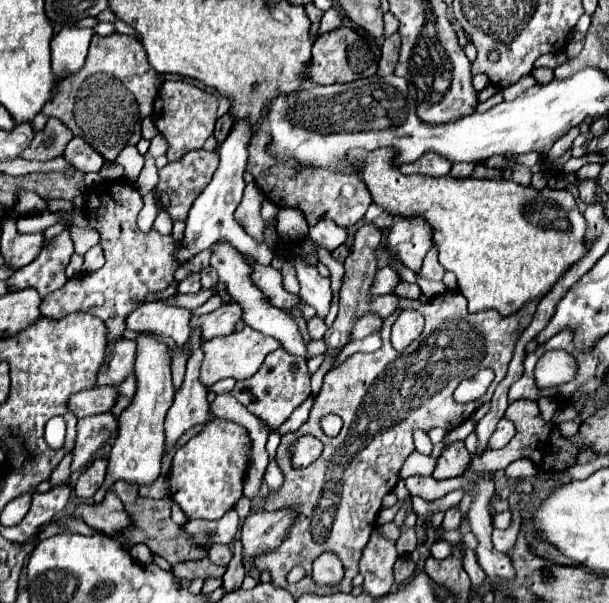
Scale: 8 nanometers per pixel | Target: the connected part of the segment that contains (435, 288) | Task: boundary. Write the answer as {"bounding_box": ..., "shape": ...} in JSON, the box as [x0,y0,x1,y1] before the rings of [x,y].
{"bounding_box":[419,277,447,299],"shape":[[[419,277],[419,287],[421,287],[421,291],[423,291],[423,295],[425,295],[427,299],[431,299],[431,297],[441,295],[441,293],[445,293],[445,291],[447,291],[447,287],[445,287],[443,283],[425,281],[425,279],[421,279],[421,277]]]}

